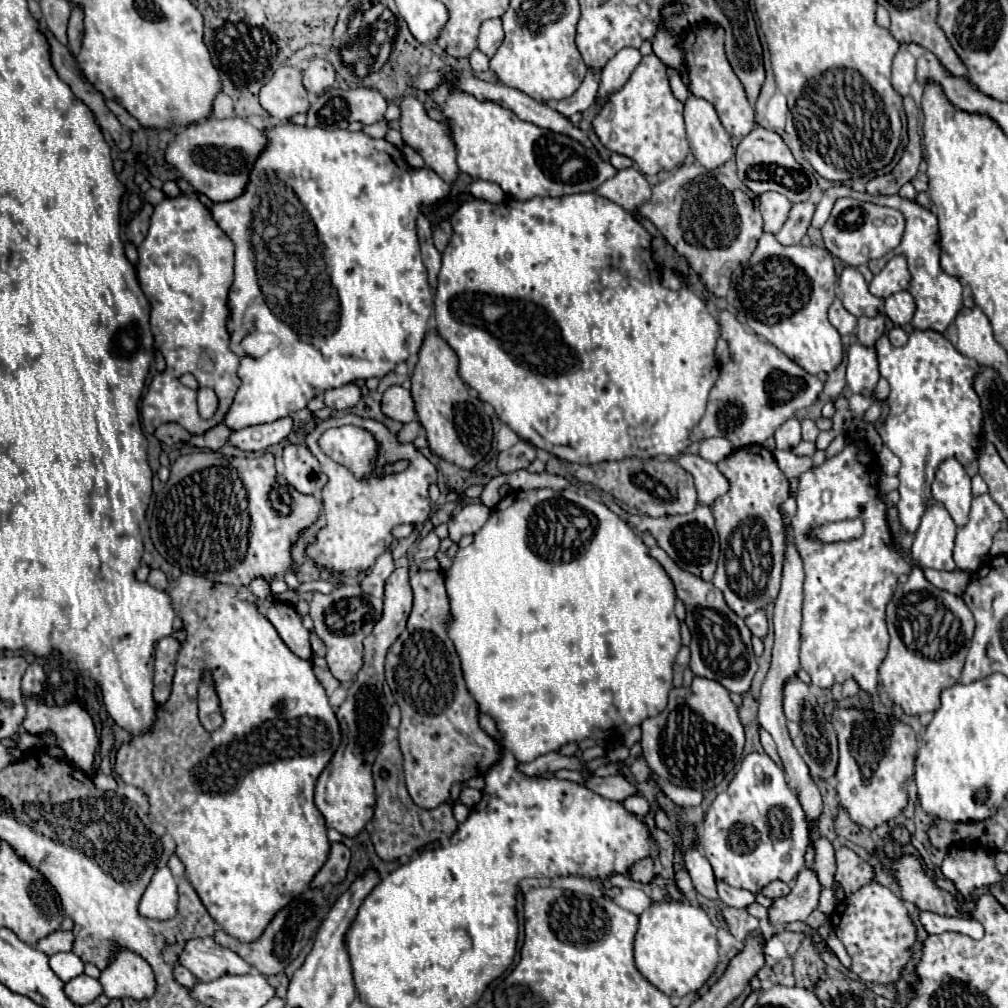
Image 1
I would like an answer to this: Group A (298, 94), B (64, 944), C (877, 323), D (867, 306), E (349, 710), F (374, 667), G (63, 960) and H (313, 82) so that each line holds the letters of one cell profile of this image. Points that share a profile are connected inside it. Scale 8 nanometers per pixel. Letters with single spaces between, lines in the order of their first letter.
A
B
C
D
E F
G
H

